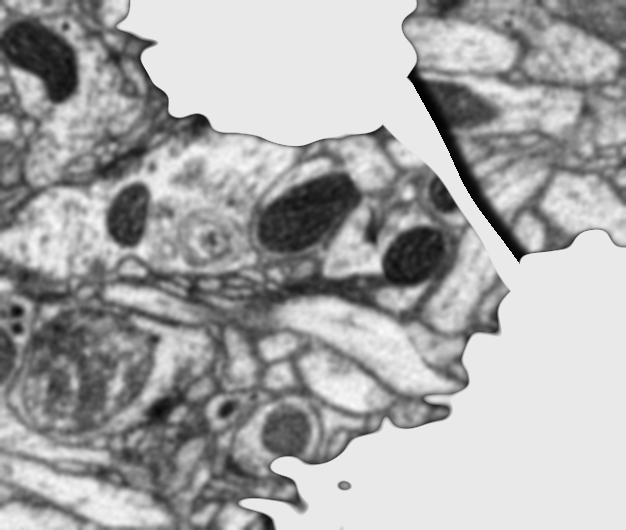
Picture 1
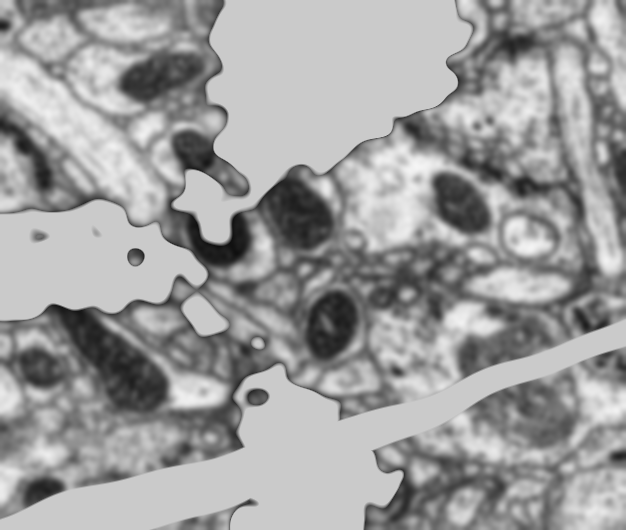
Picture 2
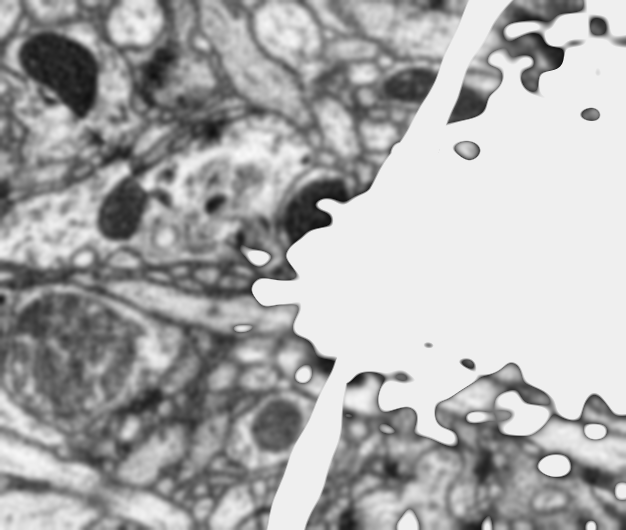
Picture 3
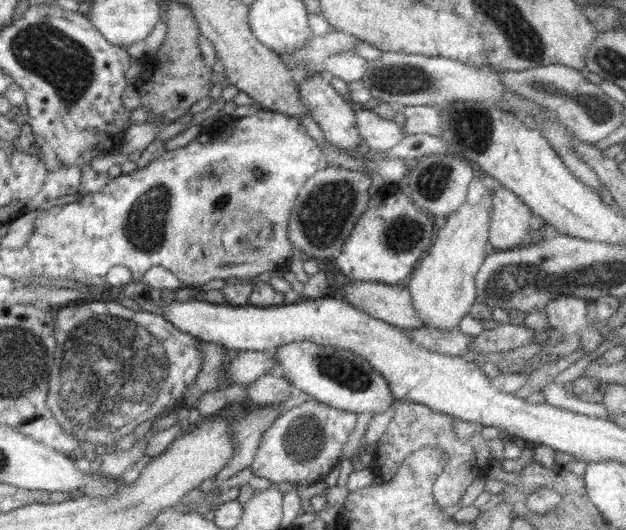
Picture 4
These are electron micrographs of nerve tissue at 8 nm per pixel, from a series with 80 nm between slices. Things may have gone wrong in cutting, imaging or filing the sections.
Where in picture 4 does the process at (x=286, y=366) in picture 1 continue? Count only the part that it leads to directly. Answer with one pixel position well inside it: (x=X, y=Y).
(x=267, y=390)

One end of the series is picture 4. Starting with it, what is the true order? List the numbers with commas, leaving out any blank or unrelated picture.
4, 3, 1, 2

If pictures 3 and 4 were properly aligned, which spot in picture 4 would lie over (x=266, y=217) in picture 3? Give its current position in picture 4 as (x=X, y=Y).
(x=273, y=217)

